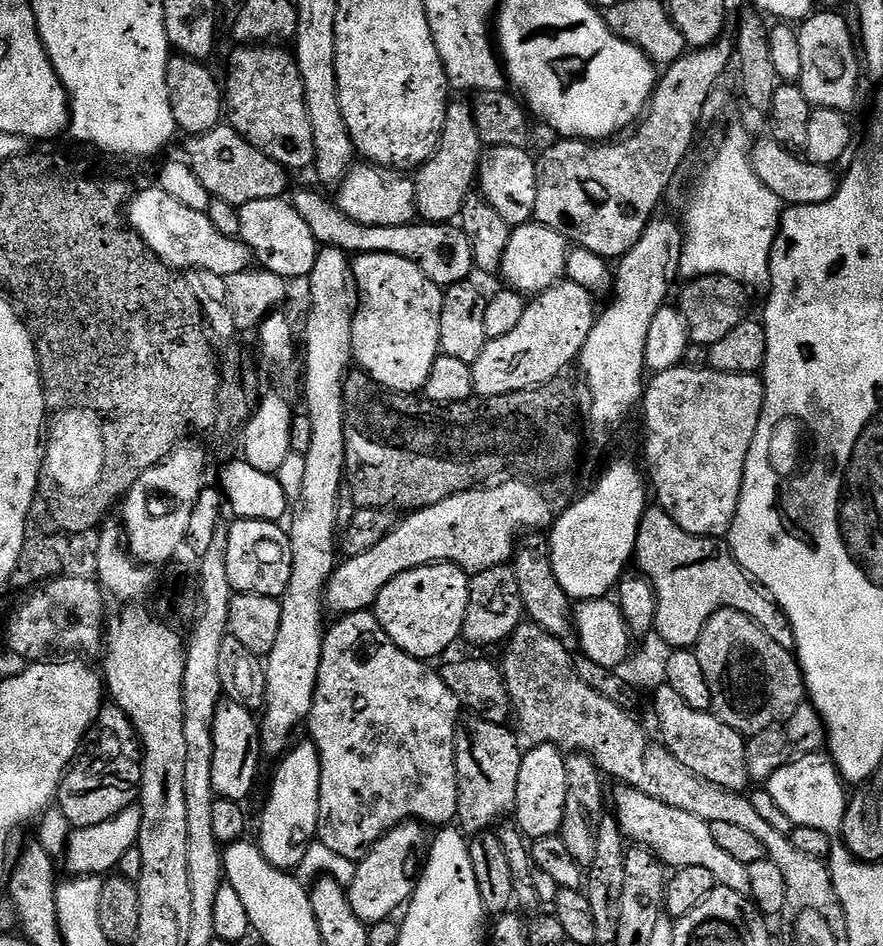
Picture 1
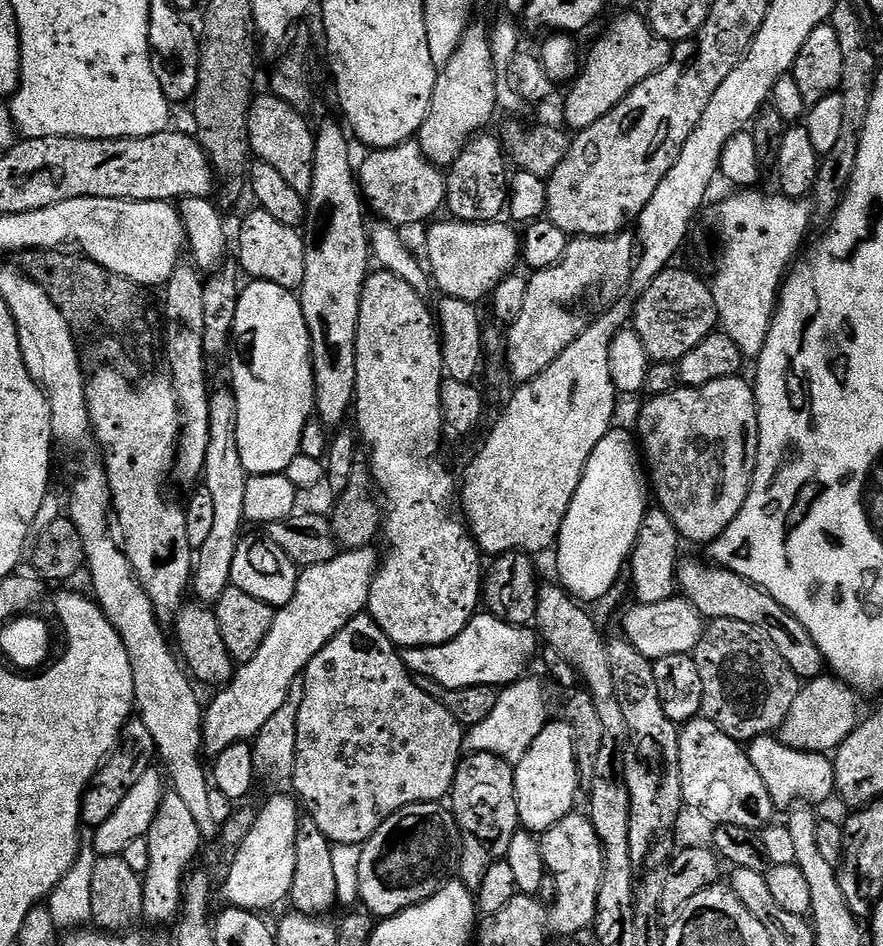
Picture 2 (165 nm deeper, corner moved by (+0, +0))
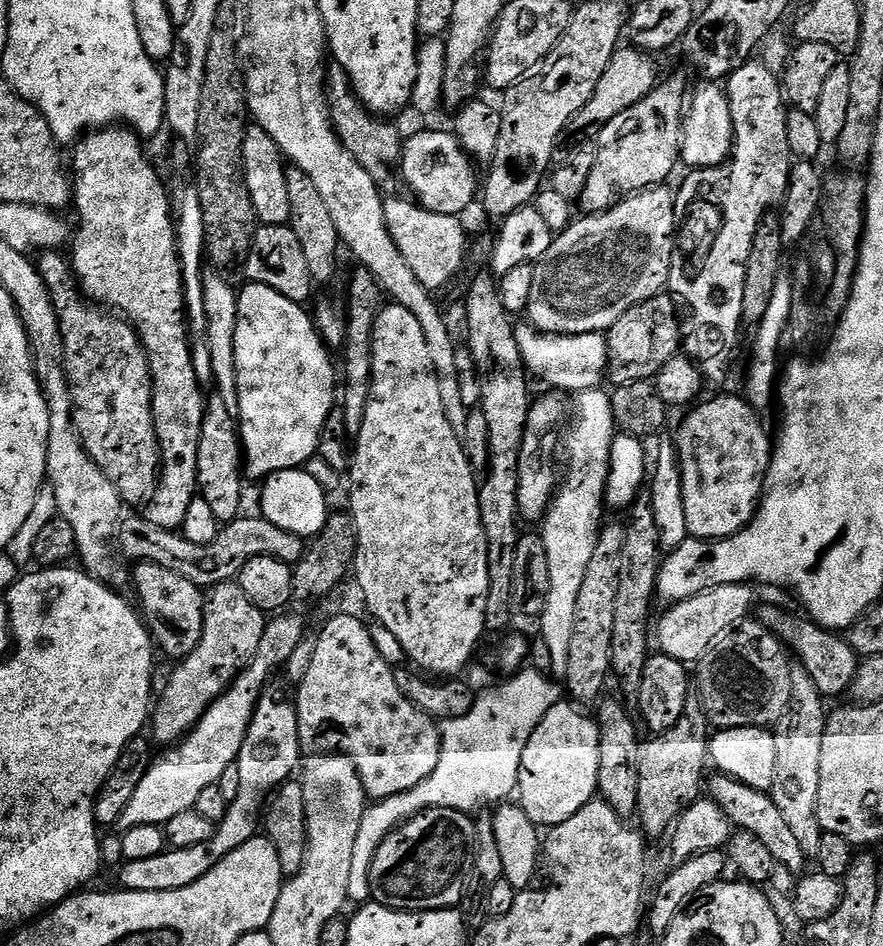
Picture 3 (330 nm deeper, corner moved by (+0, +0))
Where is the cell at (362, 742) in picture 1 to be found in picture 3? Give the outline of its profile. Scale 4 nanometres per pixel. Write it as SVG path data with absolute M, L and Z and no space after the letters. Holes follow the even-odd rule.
M344 614L324 621L310 670L294 692L301 753L348 756L372 802L414 790L438 766L437 721L415 708L398 690L394 668L378 652L368 624Z

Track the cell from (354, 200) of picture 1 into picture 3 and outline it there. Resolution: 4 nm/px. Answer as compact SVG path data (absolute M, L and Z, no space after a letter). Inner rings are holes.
M451 131L448 132L416 132L412 137L405 139L402 144L402 151L400 154L400 175L402 177L402 184L405 189L409 188L411 199L420 207L430 210L434 214L446 214L447 216L455 216L457 218L463 217L463 212L471 206L472 203L477 203L478 200L478 176L476 180L476 171L478 171L477 165L474 163L471 156L464 153L464 148L458 142L458 138Z

